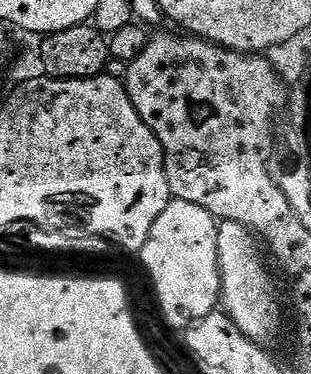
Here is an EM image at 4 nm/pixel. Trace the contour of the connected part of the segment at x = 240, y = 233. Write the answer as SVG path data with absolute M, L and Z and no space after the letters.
M220 222L216 231L223 313L234 320L237 328L251 342L268 344L268 341L275 336L276 325L280 322L280 306L276 303L276 290L272 287L271 276L268 275L269 263L258 245L258 239L252 231L237 222Z

